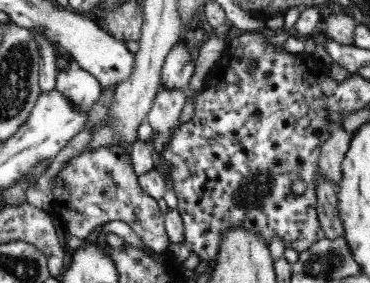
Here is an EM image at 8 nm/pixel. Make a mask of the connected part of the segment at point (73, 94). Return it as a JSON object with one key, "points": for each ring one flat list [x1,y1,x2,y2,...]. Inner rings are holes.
{"points":[[62,61,56,73,56,89,68,95,82,111,88,111,100,96,100,81,76,62]]}

